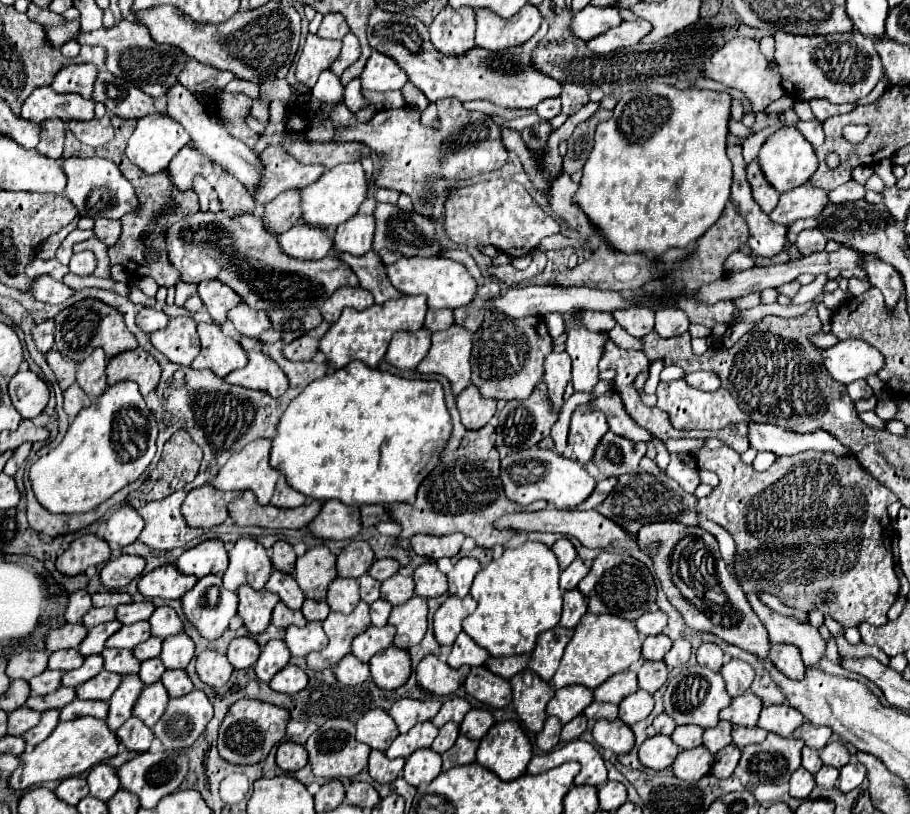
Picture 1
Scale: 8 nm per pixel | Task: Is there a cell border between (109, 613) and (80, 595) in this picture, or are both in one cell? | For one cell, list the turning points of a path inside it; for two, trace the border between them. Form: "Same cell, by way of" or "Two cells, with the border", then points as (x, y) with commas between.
Two cells, with the border (80, 623), (81, 618), (92, 607)

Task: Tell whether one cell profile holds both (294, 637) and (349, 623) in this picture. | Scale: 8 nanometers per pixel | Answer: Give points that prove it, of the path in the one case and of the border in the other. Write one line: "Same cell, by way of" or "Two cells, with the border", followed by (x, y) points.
Two cells, with the border (306, 657), (311, 652), (324, 650), (327, 647), (328, 638), (325, 634), (325, 631), (323, 630), (322, 623)

